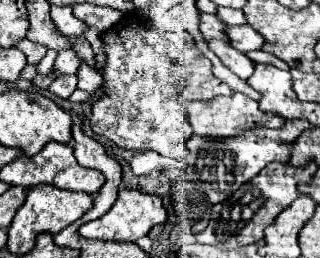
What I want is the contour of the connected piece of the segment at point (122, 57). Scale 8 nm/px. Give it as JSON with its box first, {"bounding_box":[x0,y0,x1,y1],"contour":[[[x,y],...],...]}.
{"bounding_box":[91,18,233,158],"contour":[[[127,18],[125,22],[101,34],[107,54],[107,66],[103,70],[103,87],[107,96],[99,98],[93,104],[91,130],[95,134],[107,136],[111,142],[125,150],[155,150],[171,158],[179,158],[187,152],[187,138],[193,130],[181,104],[191,100],[207,100],[219,94],[231,94],[233,90],[211,74],[211,62],[199,50],[195,50],[195,46],[191,46],[195,44],[195,40],[185,34],[189,32],[157,32],[139,18]]]}

